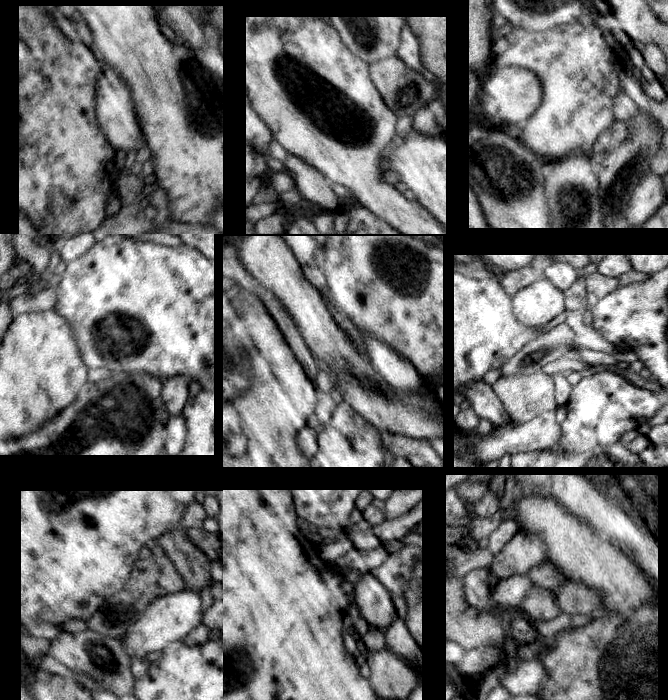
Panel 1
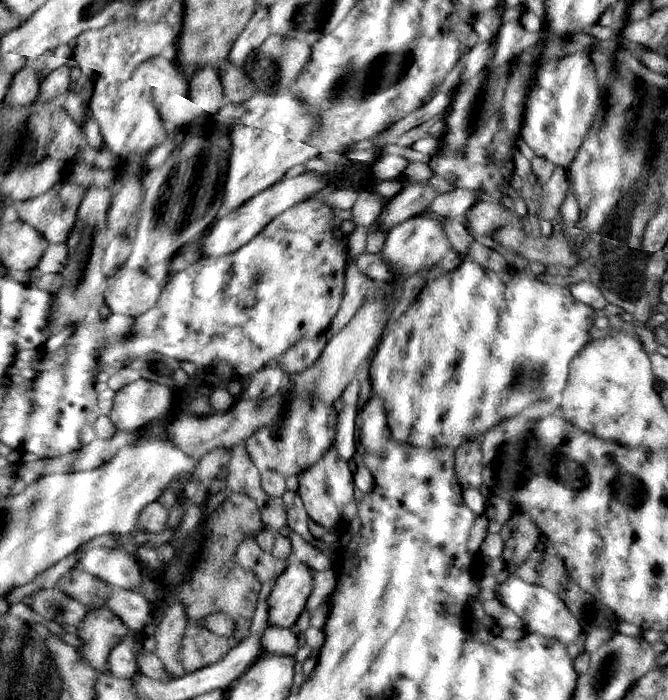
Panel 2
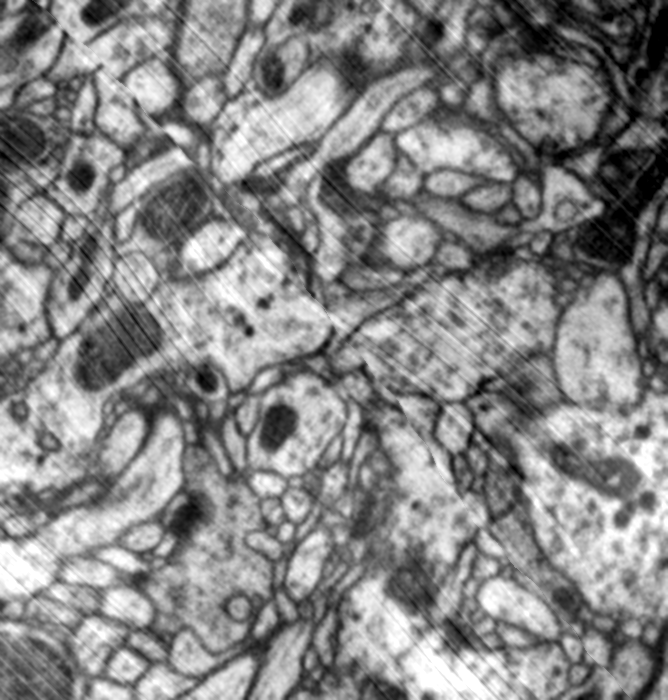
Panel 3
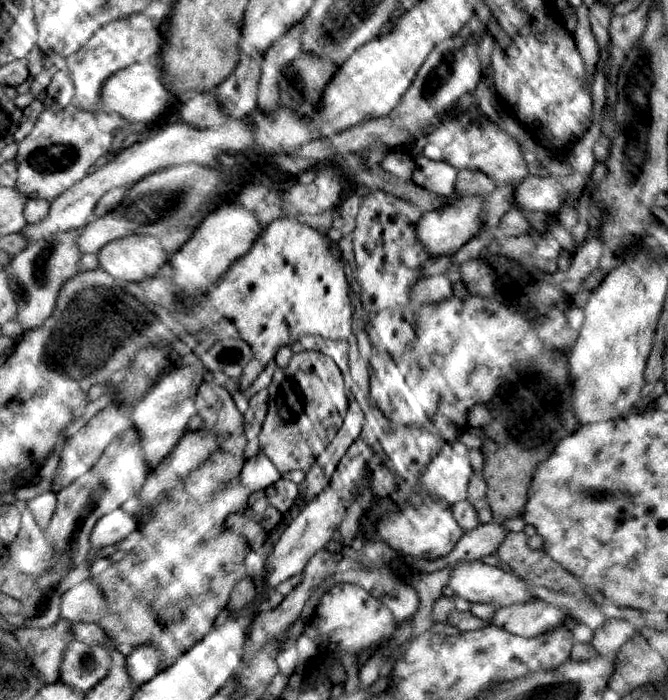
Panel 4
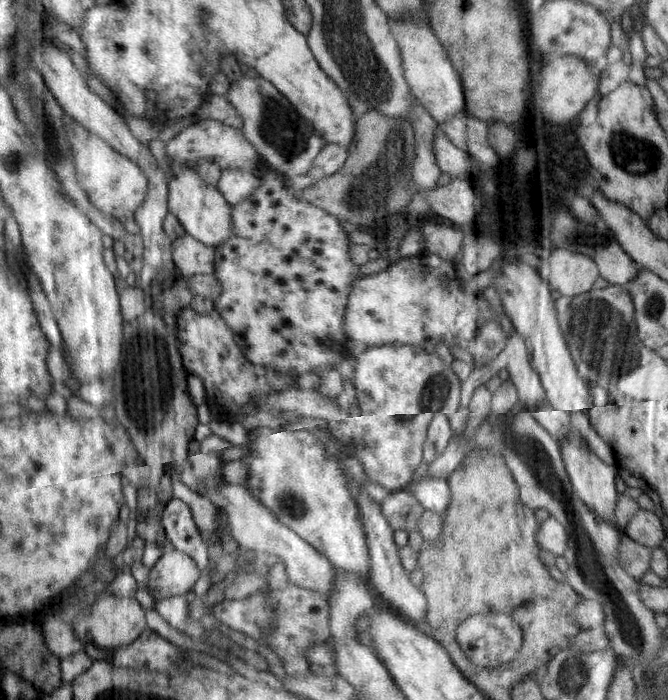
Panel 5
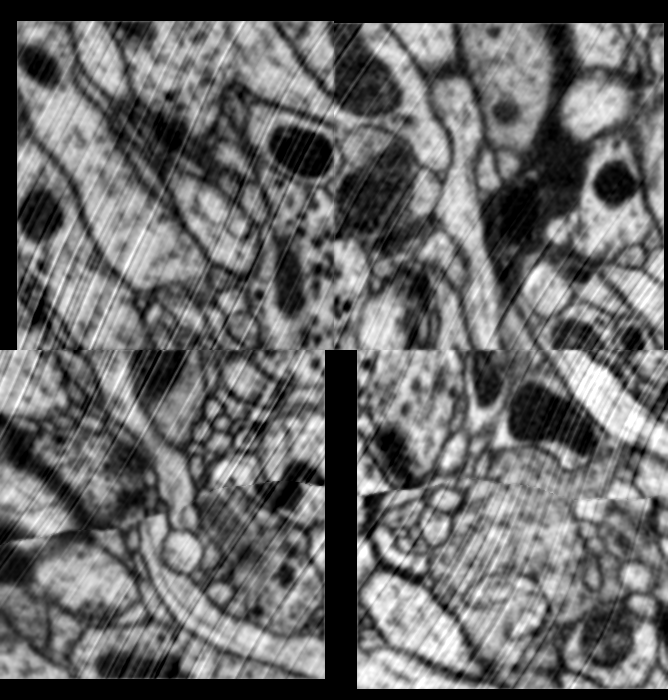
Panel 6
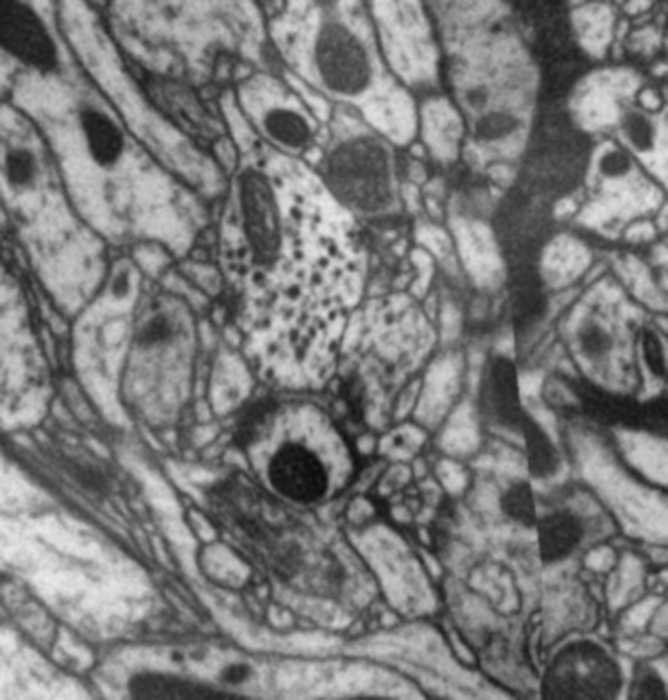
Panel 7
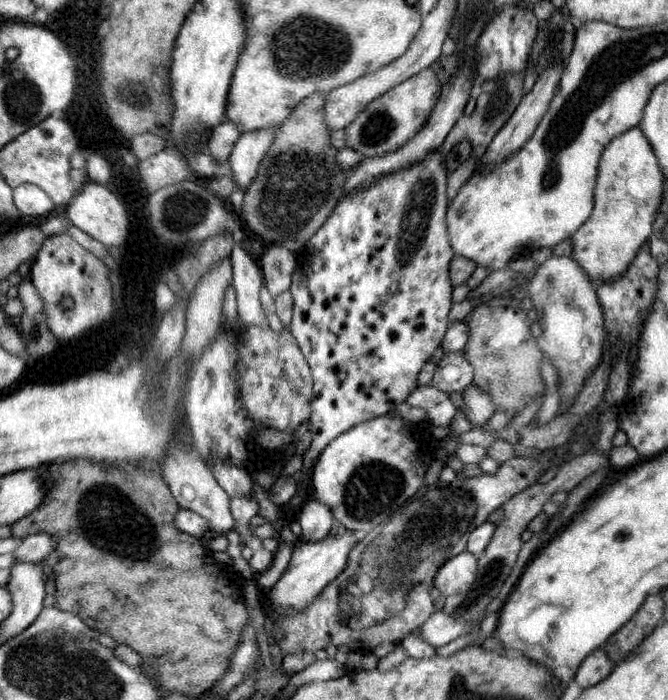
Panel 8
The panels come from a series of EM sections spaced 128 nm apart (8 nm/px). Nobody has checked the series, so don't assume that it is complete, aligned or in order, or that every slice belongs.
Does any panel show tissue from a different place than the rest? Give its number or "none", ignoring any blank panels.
none

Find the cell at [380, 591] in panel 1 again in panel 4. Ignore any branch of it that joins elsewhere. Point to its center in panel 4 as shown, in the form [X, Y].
[316, 525]

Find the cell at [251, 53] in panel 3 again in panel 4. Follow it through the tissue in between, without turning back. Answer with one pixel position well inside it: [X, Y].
[239, 95]

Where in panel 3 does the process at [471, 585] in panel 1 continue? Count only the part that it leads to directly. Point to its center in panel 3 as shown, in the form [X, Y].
[187, 654]

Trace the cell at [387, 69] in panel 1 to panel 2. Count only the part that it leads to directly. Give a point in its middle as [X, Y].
[274, 66]

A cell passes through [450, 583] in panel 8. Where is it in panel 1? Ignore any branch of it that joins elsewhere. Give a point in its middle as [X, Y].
[170, 617]

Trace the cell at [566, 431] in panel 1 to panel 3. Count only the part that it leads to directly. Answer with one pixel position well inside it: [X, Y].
[268, 305]

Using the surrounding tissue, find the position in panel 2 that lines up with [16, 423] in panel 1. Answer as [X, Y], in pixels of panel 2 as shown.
[629, 443]

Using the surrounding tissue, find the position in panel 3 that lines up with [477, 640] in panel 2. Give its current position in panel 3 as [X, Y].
[470, 647]

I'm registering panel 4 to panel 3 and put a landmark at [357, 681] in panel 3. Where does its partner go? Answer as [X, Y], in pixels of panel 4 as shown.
[331, 670]

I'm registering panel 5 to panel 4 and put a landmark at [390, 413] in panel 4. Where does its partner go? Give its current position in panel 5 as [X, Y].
[284, 405]

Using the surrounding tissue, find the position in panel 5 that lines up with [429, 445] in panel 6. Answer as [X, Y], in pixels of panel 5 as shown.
[405, 442]

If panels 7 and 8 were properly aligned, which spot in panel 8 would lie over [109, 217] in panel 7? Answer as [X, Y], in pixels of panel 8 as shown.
[558, 220]

